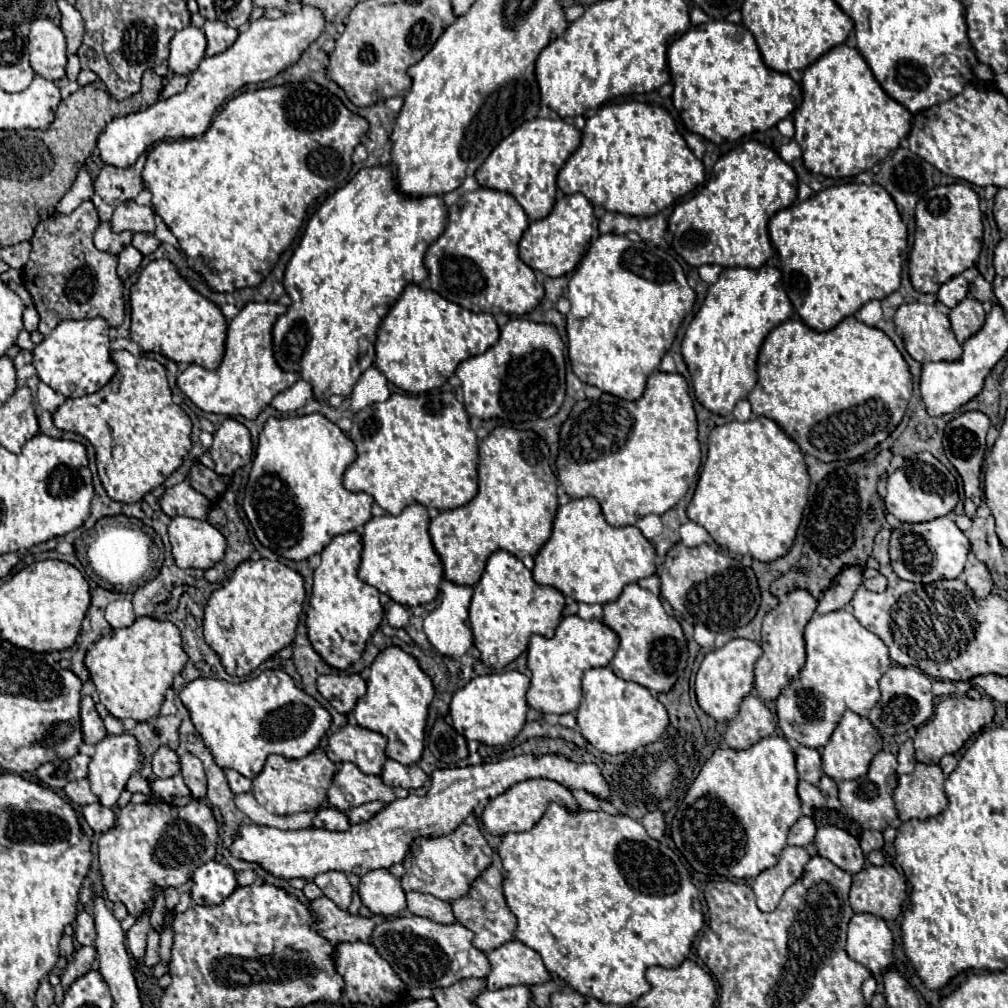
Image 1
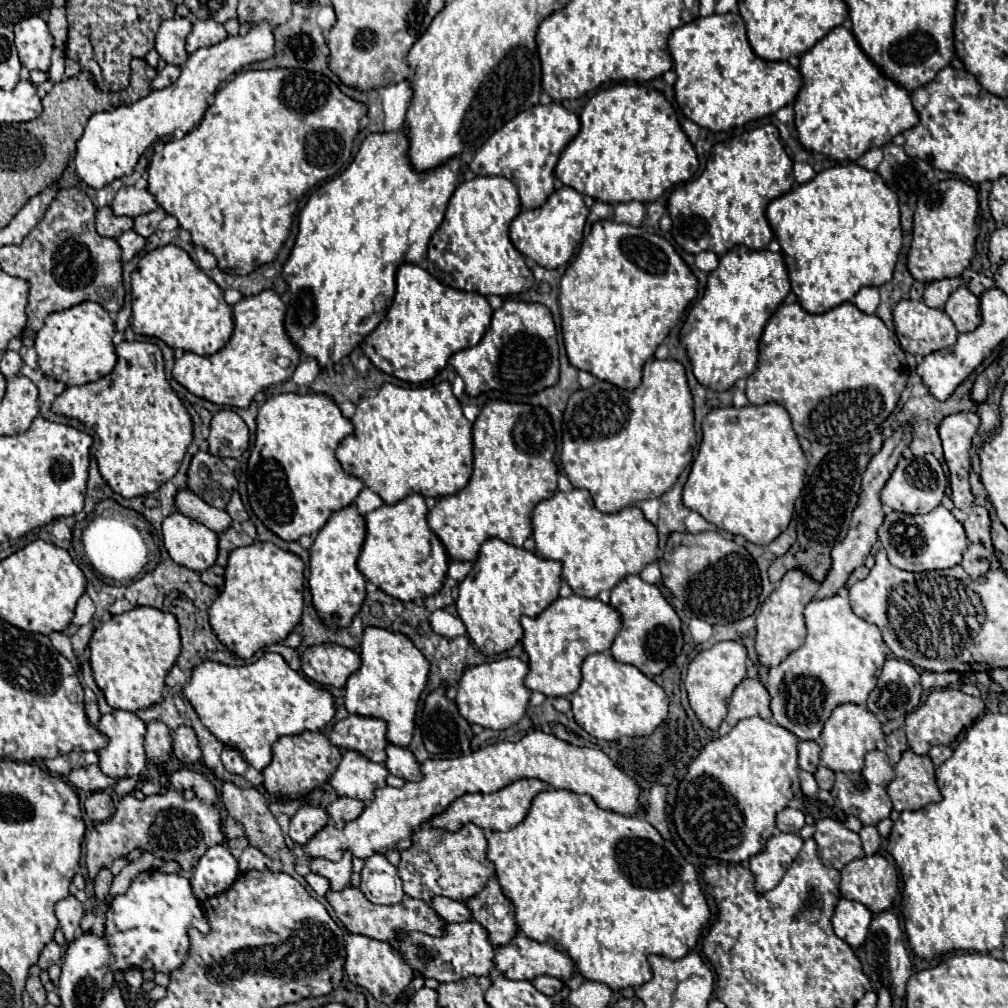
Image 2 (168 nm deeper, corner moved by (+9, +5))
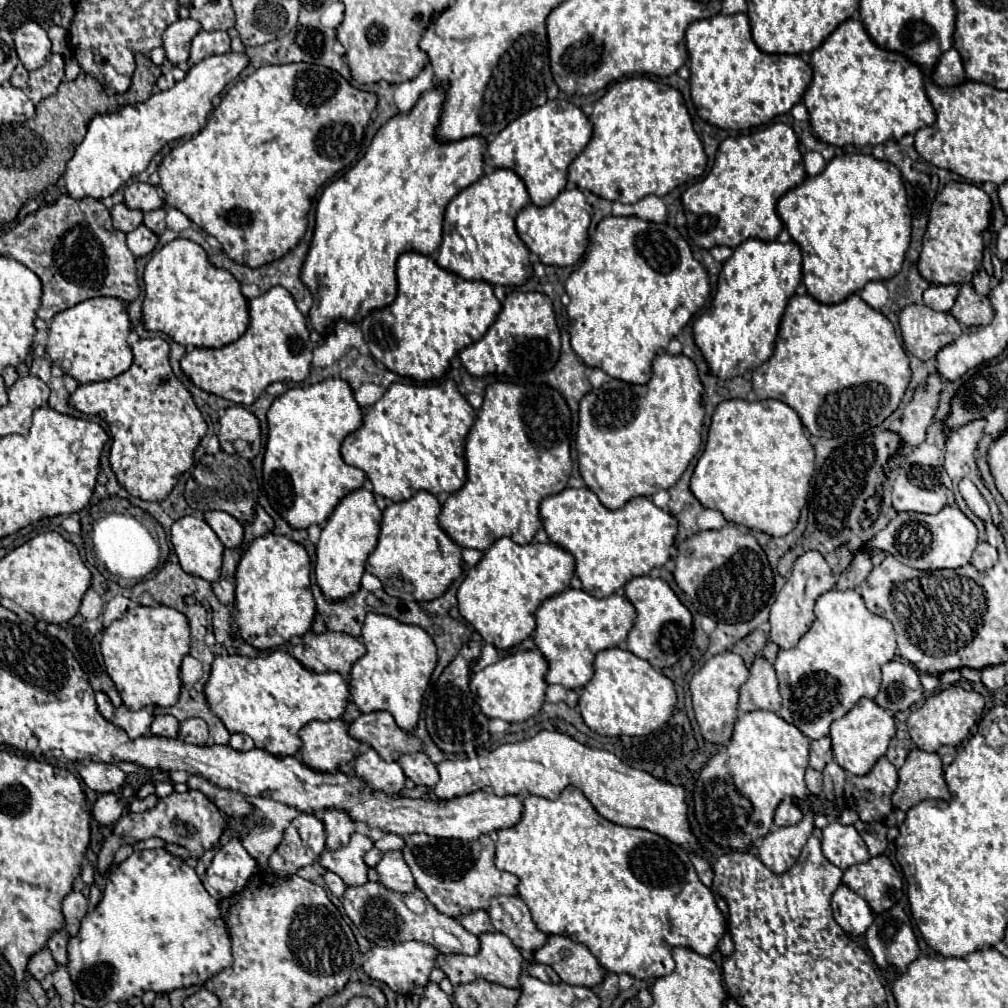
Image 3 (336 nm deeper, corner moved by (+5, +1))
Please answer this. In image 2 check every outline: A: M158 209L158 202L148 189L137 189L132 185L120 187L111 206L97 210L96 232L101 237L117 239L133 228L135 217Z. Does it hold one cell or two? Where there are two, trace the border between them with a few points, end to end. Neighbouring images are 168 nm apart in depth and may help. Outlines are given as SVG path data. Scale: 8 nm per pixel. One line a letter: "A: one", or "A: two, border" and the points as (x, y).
A: two, border (111, 206), (110, 208), (114, 213), (118, 215), (125, 214), (133, 218)

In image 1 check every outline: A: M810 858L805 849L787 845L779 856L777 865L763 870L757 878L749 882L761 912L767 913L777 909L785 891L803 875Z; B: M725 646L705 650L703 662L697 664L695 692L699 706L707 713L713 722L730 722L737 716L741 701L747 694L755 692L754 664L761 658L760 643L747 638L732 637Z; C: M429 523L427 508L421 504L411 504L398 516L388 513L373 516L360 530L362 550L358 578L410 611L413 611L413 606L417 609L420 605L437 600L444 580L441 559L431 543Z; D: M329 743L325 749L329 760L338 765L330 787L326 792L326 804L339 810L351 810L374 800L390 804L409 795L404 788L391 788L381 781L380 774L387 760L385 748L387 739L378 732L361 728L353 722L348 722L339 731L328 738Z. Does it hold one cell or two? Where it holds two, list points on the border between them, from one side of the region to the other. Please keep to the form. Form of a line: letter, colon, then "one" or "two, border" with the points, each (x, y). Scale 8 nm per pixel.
A: one
B: one
C: one
D: two, border (338, 765), (343, 761), (350, 761), (365, 773), (379, 776)

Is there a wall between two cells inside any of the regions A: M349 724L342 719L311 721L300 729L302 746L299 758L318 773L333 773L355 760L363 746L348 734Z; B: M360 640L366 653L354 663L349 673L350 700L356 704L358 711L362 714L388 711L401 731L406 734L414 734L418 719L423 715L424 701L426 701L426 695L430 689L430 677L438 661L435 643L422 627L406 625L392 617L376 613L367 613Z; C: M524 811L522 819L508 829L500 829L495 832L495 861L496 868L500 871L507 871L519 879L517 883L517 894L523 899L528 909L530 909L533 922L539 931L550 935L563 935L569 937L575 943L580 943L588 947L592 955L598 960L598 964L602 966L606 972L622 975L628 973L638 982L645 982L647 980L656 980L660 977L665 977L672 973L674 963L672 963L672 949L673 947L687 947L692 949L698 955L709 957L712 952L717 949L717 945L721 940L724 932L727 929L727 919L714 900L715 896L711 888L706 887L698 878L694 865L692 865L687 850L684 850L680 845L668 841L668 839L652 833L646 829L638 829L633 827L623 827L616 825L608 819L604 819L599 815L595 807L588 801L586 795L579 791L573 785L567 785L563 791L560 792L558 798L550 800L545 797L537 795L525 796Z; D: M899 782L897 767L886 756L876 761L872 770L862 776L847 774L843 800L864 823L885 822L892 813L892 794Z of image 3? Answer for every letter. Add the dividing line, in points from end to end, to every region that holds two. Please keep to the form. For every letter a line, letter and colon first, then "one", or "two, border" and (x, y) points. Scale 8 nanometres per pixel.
A: one
B: one
C: one
D: one

